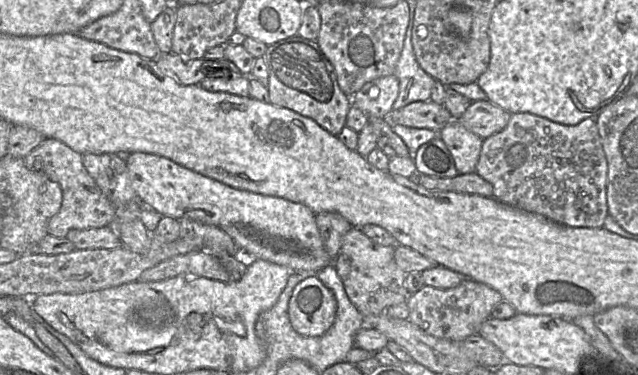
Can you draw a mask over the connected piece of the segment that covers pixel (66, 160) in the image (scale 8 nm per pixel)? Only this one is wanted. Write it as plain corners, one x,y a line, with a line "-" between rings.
45,138
42,143
23,158
25,166
42,173
57,182
62,189
62,204
57,214
48,222
48,233
57,238
65,238
72,229
90,229
111,226
115,220
115,207
98,187
83,165
83,155
63,142

